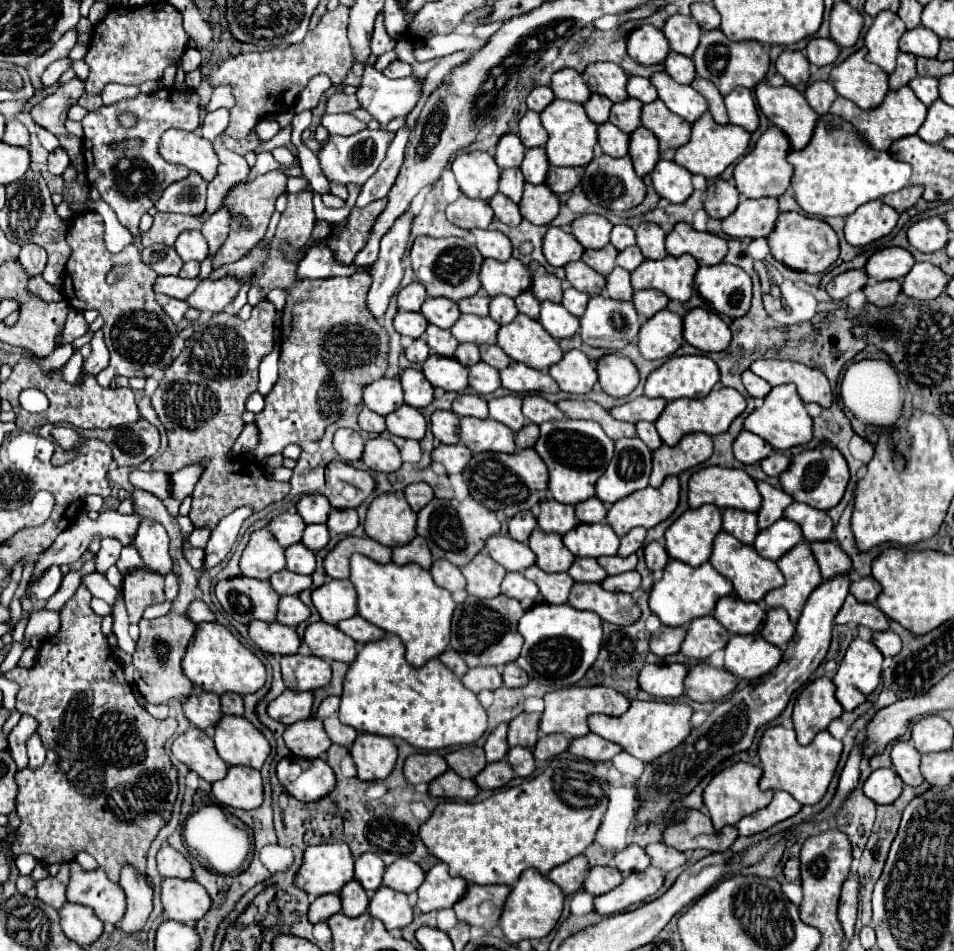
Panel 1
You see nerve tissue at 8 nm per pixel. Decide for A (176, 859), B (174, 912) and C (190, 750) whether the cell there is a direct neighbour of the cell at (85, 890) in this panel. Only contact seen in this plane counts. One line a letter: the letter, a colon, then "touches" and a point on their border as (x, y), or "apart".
A: apart
B: apart
C: apart

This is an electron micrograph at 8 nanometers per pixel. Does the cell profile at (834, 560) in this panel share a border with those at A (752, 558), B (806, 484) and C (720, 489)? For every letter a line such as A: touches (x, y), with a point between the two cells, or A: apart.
A: apart
B: apart
C: apart

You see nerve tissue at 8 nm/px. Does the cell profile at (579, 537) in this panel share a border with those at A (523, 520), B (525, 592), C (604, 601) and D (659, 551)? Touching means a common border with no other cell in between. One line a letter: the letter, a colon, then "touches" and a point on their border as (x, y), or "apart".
A: apart
B: apart
C: apart
D: apart

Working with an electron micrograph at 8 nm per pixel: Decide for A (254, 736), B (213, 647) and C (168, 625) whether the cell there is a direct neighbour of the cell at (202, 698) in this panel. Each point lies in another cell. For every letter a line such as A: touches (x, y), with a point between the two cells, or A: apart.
A: touches (215, 723)
B: touches (207, 691)
C: touches (188, 695)

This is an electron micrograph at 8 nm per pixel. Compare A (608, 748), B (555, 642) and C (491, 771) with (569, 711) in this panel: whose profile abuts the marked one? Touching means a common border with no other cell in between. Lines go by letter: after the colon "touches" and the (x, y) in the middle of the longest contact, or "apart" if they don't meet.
A: touches (580, 736)
B: touches (562, 687)
C: apart

